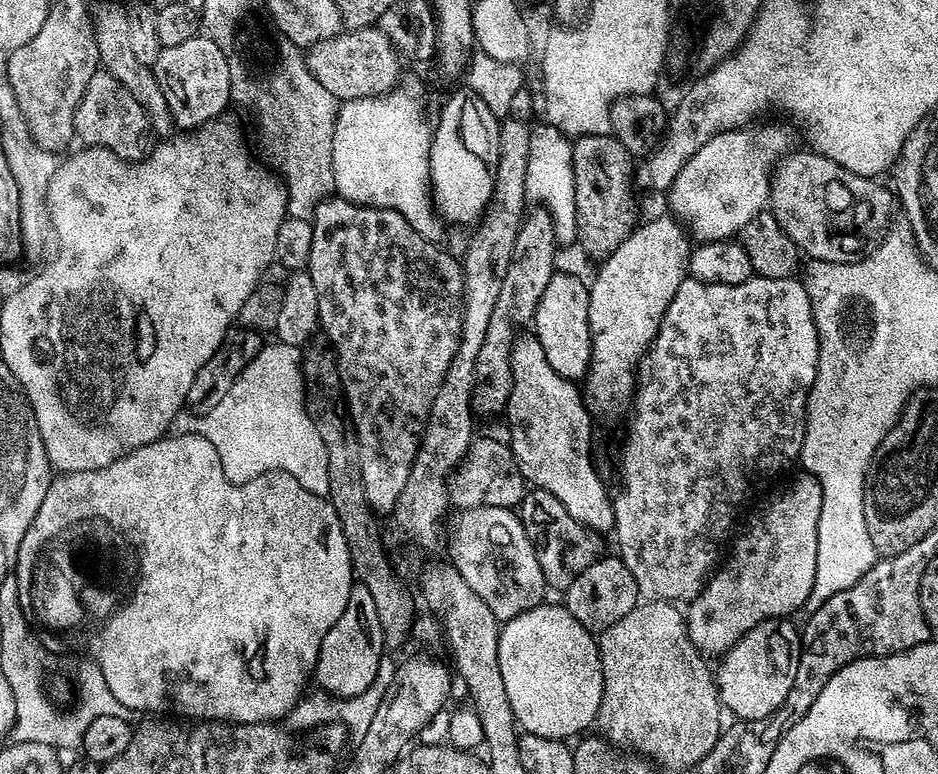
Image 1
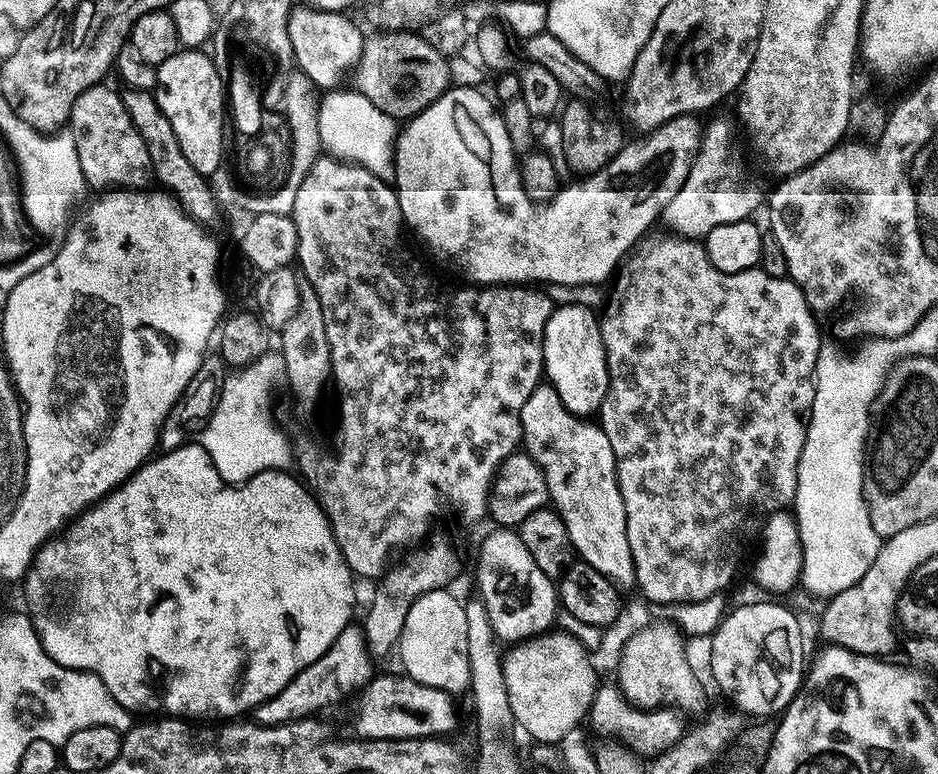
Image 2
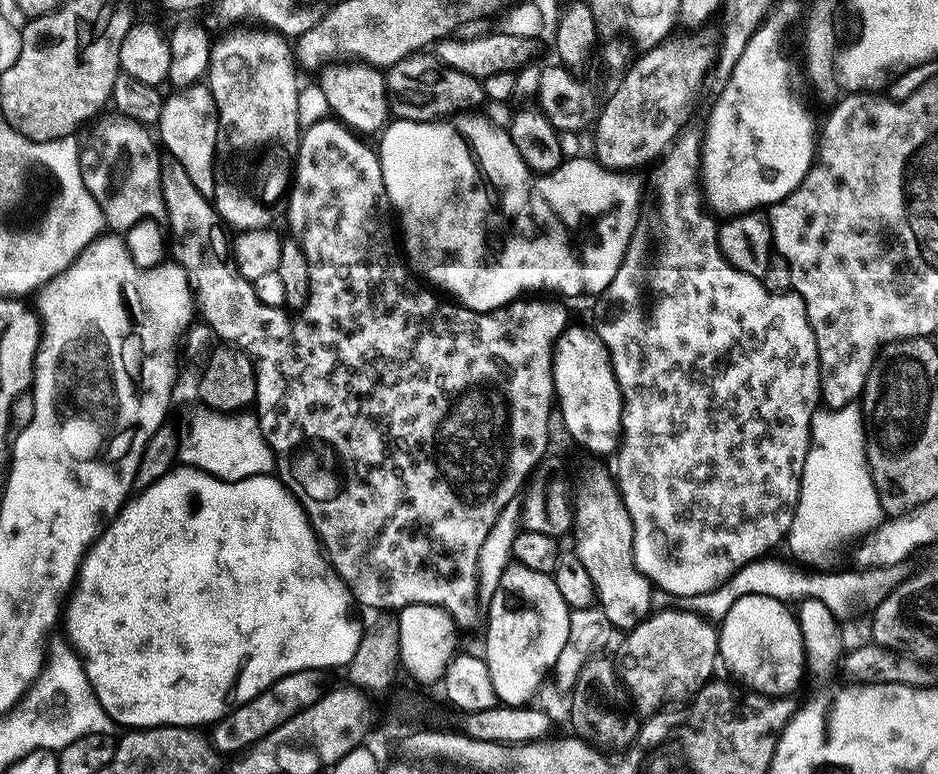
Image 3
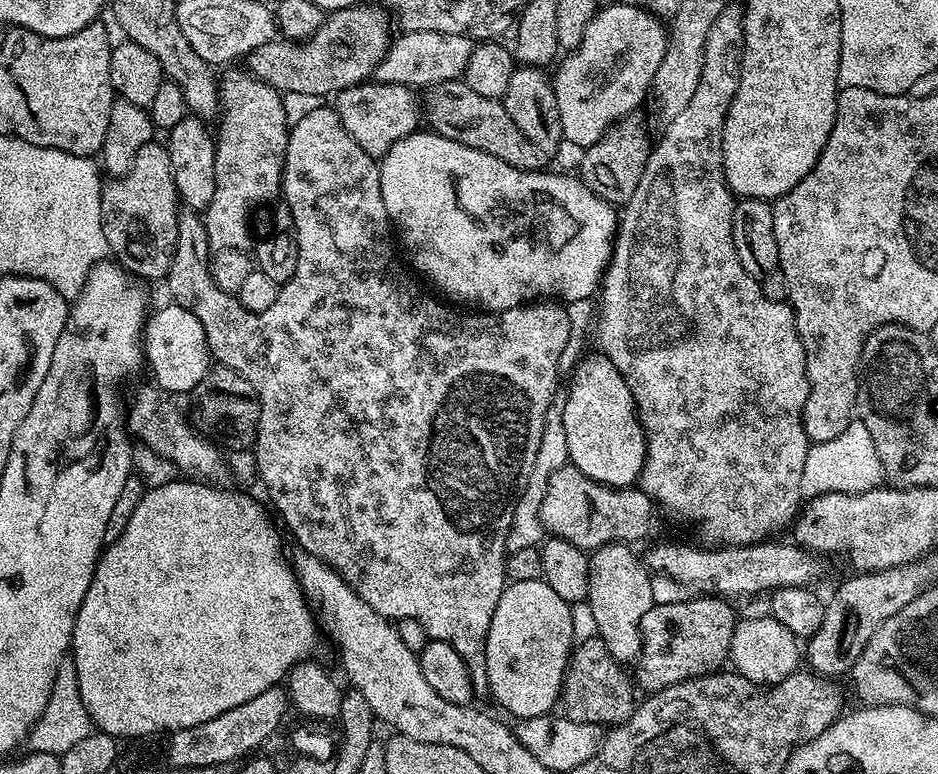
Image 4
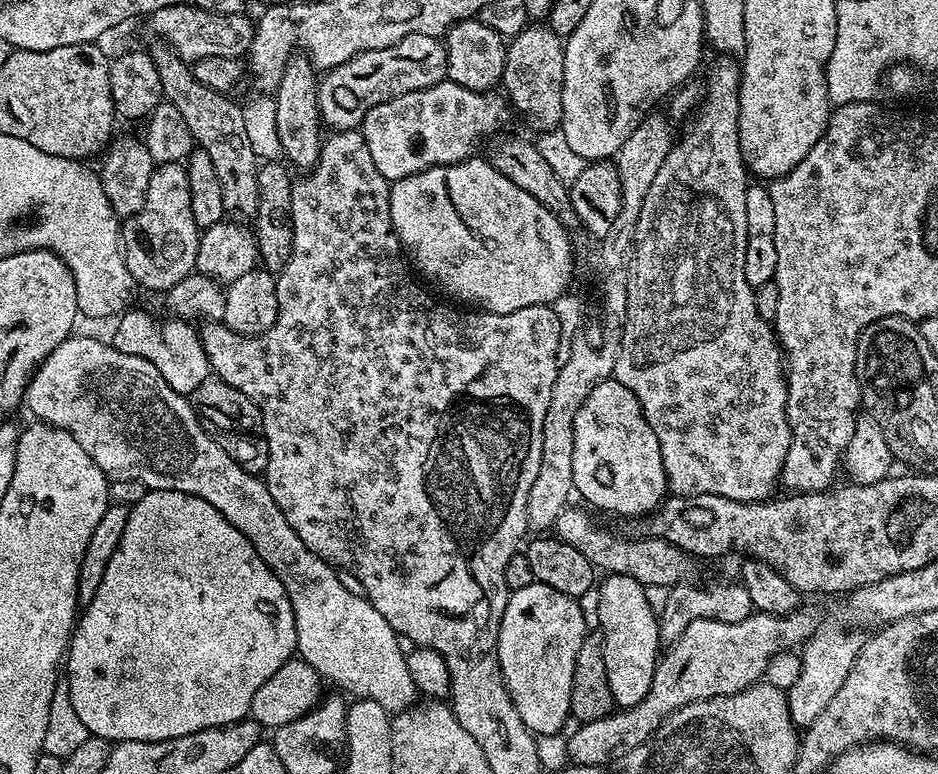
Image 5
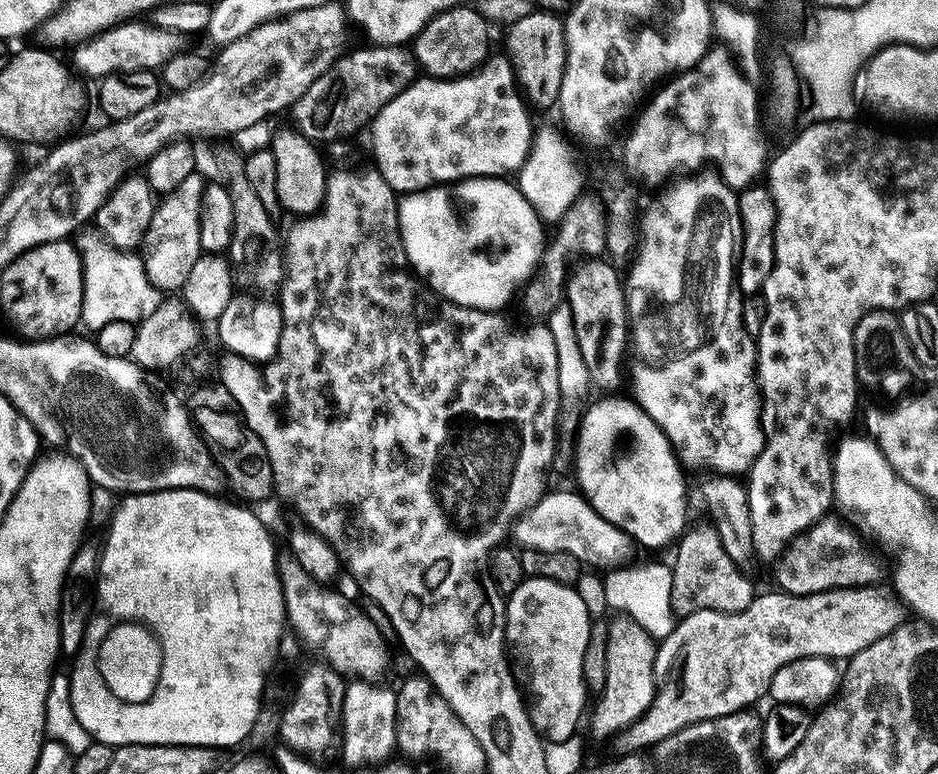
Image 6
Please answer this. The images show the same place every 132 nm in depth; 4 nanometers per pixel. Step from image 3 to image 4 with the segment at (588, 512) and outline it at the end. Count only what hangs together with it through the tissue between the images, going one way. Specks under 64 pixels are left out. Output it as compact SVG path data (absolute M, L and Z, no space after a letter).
M627 543L607 544L591 553L587 599L597 622L598 637L621 666L631 665L639 657L640 623L646 610L650 610L654 603L653 577L643 559L628 548L631 547Z

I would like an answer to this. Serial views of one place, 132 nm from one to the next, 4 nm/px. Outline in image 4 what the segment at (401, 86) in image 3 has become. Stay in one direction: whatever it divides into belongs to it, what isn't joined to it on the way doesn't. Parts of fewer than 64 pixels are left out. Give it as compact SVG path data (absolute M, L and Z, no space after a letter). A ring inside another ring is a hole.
M463 79L447 80L441 84L433 84L423 93L422 112L430 123L431 131L440 136L450 138L454 142L462 142L466 146L474 146L496 158L502 158L510 166L518 170L534 172L545 167L545 153L538 150L526 134L514 126L514 118L506 114L500 100L482 98L482 94L474 94ZM425 95L425 96L424 96Z

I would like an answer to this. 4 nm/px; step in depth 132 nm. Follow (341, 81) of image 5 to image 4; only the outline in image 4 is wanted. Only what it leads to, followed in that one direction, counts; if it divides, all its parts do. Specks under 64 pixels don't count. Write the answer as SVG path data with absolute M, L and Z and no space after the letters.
M404 32L397 35L382 62L374 73L375 79L382 84L405 84L413 90L424 90L433 84L447 80L459 80L464 75L466 62L474 47L471 35L442 34L441 32Z

